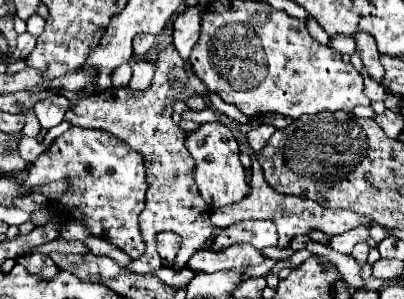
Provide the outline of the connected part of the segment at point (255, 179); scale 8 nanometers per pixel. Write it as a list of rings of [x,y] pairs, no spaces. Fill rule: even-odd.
[[[252,159],[252,179],[250,179],[250,187],[252,187],[252,191],[250,191],[250,195],[248,195],[242,203],[230,205],[230,207],[226,207],[226,209],[216,209],[216,211],[210,213],[210,219],[212,219],[212,223],[214,223],[216,227],[222,229],[222,227],[228,227],[228,225],[232,225],[234,221],[242,221],[242,219],[272,219],[272,221],[276,223],[278,235],[280,235],[278,247],[284,247],[284,249],[288,247],[288,243],[290,243],[296,235],[306,235],[306,233],[312,231],[312,229],[322,231],[322,233],[326,233],[326,235],[332,237],[332,235],[340,235],[340,233],[344,233],[344,231],[350,231],[350,229],[354,229],[354,227],[358,227],[358,225],[362,225],[362,223],[366,223],[366,225],[372,227],[372,229],[370,229],[370,237],[372,237],[376,243],[380,243],[384,237],[388,237],[386,229],[380,227],[378,223],[374,223],[374,221],[368,219],[368,217],[356,215],[356,213],[352,213],[352,211],[330,211],[330,209],[324,209],[324,207],[320,207],[318,203],[314,203],[314,201],[310,201],[310,199],[286,197],[286,195],[276,193],[276,191],[264,181],[262,167],[260,167],[260,163],[258,163],[256,159]]]

